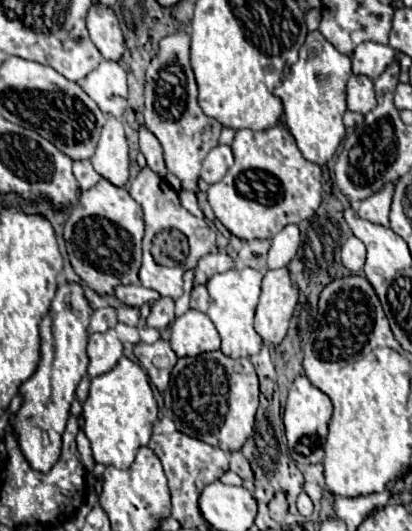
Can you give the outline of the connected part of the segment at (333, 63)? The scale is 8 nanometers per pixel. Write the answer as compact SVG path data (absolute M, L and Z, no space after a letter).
M320 31L308 33L306 43L310 43L312 39L322 43L322 53L312 55L304 45L300 49L298 61L290 67L290 73L286 75L282 85L274 89L274 93L276 97L282 99L286 113L286 127L294 135L302 155L316 165L324 165L336 153L344 137L344 123L342 123L342 115L346 111L344 87L348 77L352 75L352 61L348 55L336 51L336 47L328 43Z

